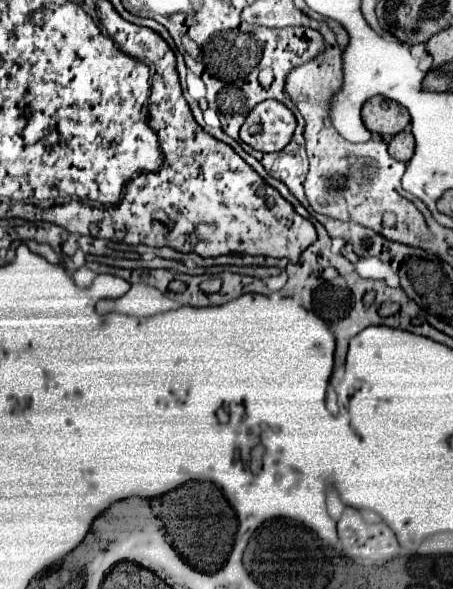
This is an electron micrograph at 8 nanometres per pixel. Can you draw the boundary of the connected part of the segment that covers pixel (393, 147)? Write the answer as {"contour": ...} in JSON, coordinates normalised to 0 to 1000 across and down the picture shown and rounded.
{"contour":[[[887,221],[883,228],[865,231],[865,238],[857,241],[857,258],[870,272],[883,275],[901,275],[914,261],[914,231],[905,221]]]}

